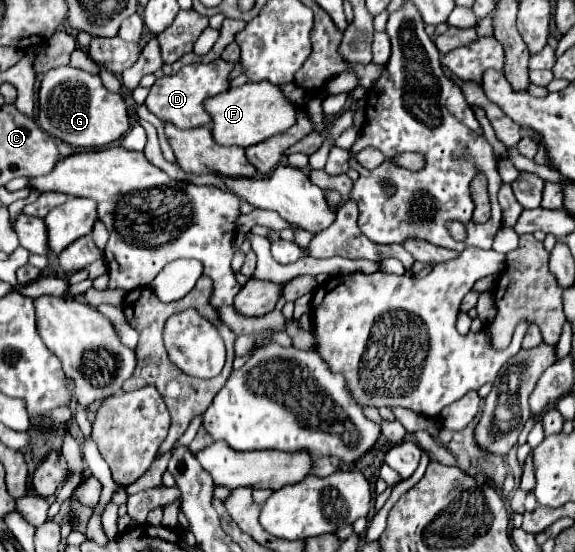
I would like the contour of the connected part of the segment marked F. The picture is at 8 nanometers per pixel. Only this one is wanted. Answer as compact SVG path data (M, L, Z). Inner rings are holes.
M257 81L257 83L245 83L241 87L231 87L229 91L223 91L219 95L207 99L205 109L213 117L213 137L219 145L239 145L239 147L257 145L277 133L287 131L297 121L297 105L285 97L285 93L281 91L279 85L271 85L271 81Z

